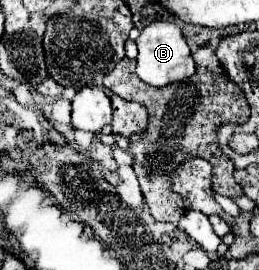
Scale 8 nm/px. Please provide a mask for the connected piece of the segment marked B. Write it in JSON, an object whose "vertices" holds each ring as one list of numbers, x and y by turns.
{"vertices":[[155,20,145,26,137,38,137,76,149,86,167,86,179,80,187,80,195,74,195,62,191,58,191,50,179,30,177,24]]}

